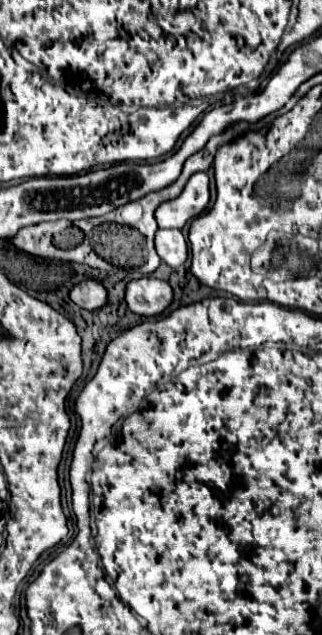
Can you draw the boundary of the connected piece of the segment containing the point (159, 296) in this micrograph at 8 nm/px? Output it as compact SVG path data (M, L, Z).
M143 276L127 284L125 300L129 310L139 316L159 316L173 302L173 290L165 280Z

